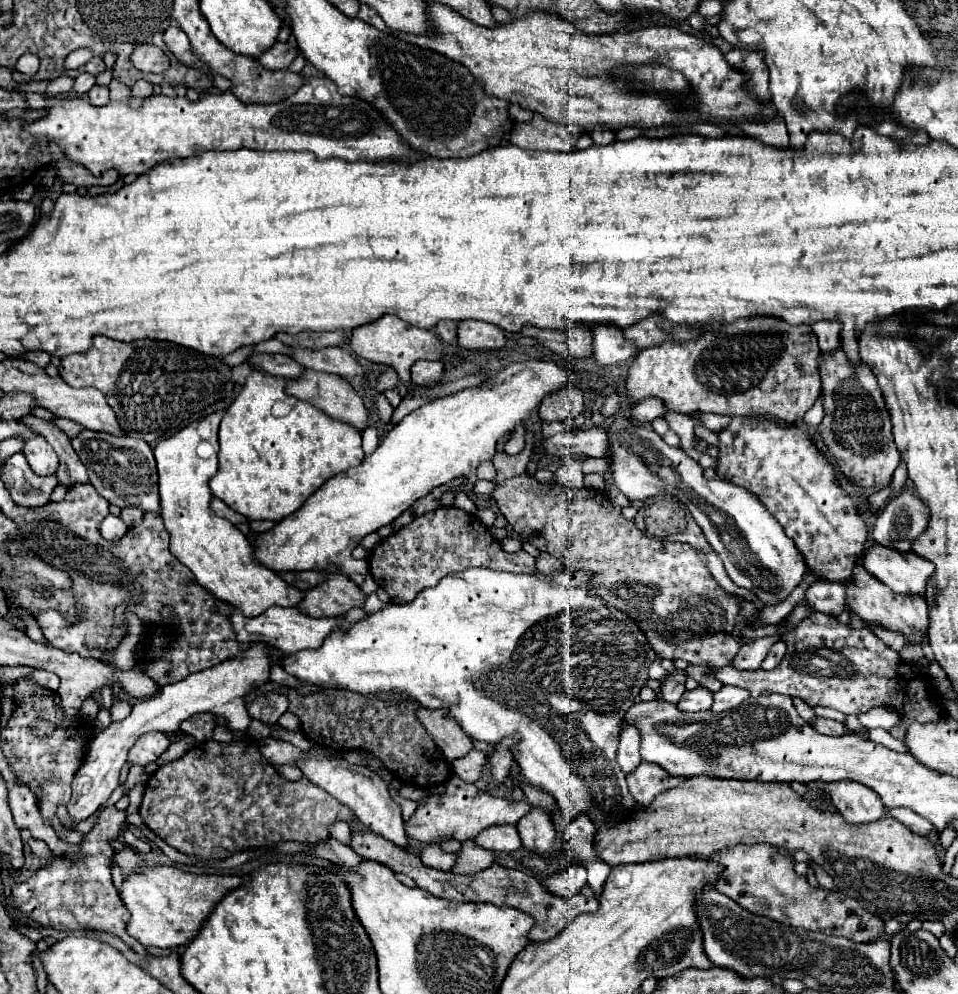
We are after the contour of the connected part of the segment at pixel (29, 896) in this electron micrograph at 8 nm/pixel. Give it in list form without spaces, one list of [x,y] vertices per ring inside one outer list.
[[[116,807],[104,809],[98,817],[96,827],[90,833],[86,833],[84,841],[80,843],[80,861],[64,861],[60,857],[54,857],[50,865],[38,869],[26,883],[12,885],[12,897],[16,907],[42,927],[52,927],[58,931],[112,933],[120,937],[132,951],[144,955],[146,947],[142,947],[134,937],[126,933],[130,913],[122,903],[110,875],[110,863],[114,857],[110,839],[116,839],[122,833],[124,823],[124,811],[118,811]]]

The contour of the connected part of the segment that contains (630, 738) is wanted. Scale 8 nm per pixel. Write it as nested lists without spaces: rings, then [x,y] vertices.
[[[626,729],[626,733],[620,735],[620,745],[618,745],[618,751],[616,751],[616,761],[618,761],[620,769],[626,775],[632,773],[640,765],[638,733],[634,733],[634,729]]]

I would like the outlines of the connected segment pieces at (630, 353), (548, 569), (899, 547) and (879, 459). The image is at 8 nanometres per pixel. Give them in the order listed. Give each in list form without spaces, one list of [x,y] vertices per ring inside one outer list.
[[[598,325],[598,329],[592,329],[592,335],[594,359],[600,367],[628,361],[638,353],[636,345],[632,341],[626,341],[620,329],[606,329],[606,325]]]
[[[540,553],[536,557],[536,569],[542,571],[542,573],[554,573],[554,571],[558,571],[562,567],[564,565],[554,555],[550,555],[550,553]]]
[[[904,489],[880,511],[872,529],[874,543],[900,553],[910,553],[912,541],[926,531],[928,519],[930,509],[924,501],[912,489]]]
[[[842,349],[832,357],[820,357],[820,373],[824,419],[818,427],[818,435],[828,447],[828,453],[834,455],[838,471],[858,485],[886,487],[900,463],[900,455],[892,437],[890,413],[874,373],[868,365],[852,365],[846,361]]]

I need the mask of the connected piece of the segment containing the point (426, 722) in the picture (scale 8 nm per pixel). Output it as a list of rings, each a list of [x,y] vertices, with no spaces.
[[[424,709],[416,711],[418,721],[432,735],[436,745],[442,749],[448,761],[464,757],[472,749],[470,737],[460,729],[460,725],[448,717],[446,709]]]

